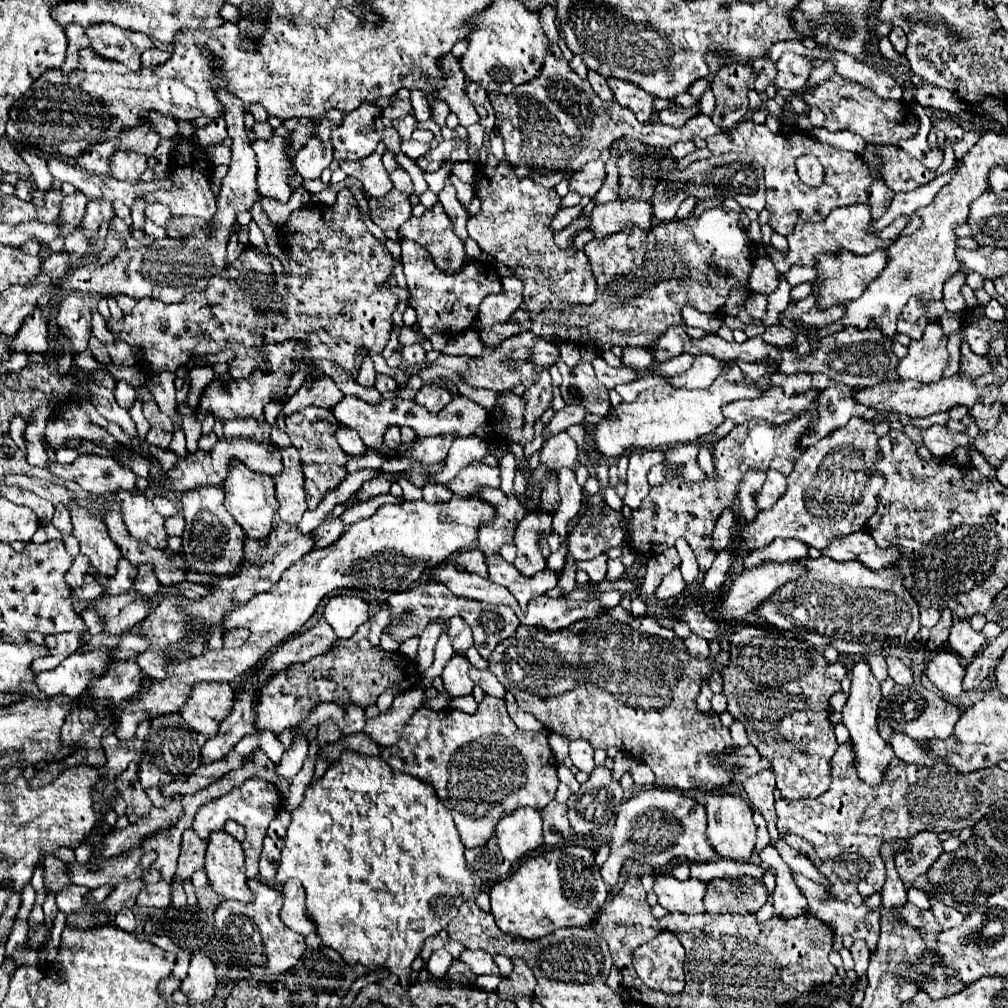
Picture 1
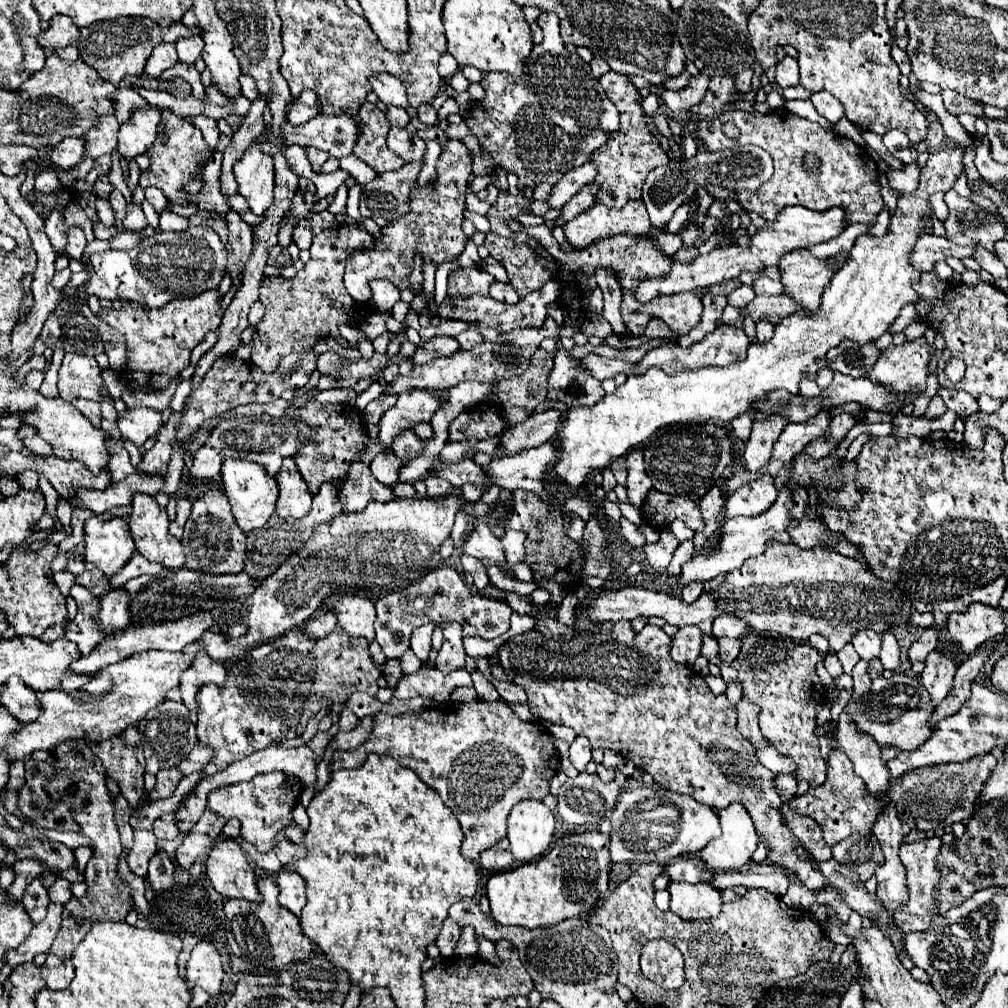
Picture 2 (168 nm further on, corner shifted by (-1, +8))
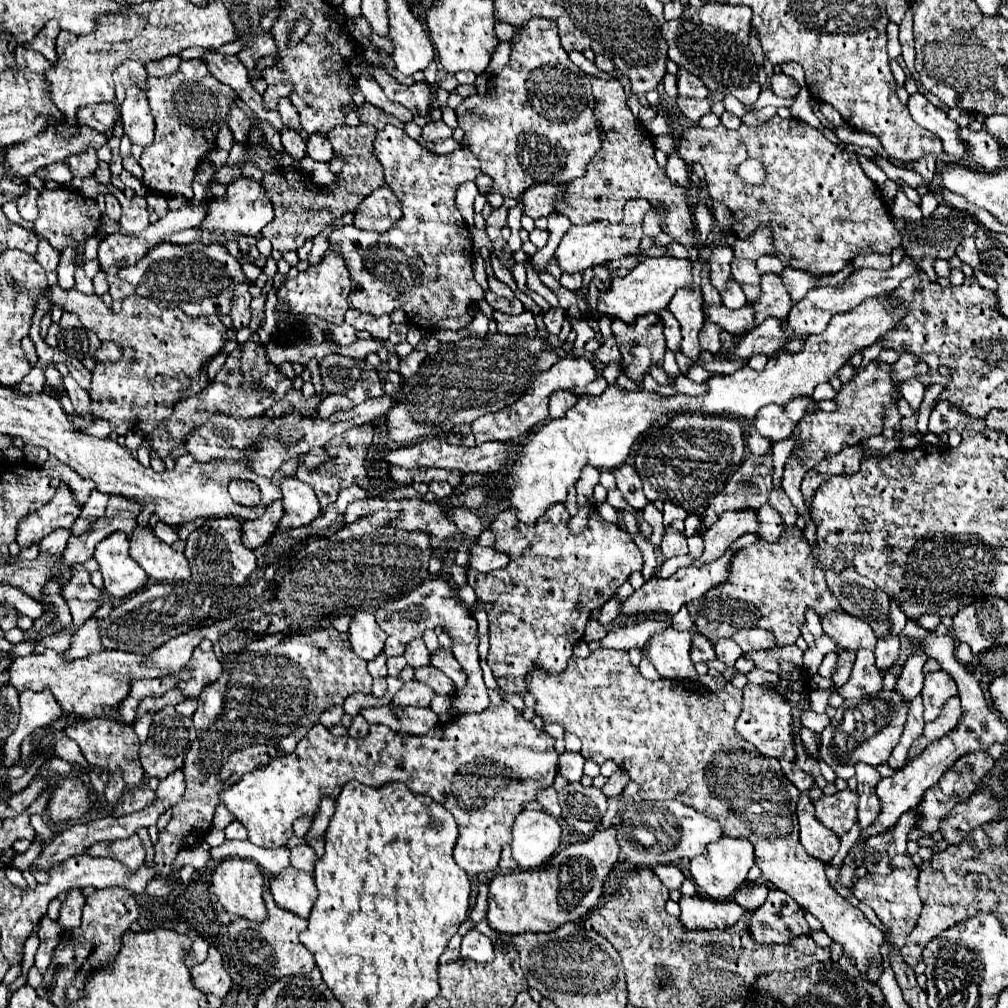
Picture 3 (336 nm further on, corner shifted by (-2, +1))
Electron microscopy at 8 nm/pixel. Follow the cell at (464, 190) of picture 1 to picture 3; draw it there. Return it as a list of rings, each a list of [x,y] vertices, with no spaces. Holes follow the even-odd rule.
[[[491,250],[492,253],[492,258],[491,258],[491,263],[492,263],[492,268],[494,271],[495,276],[505,284],[507,284],[513,291],[516,290],[517,285],[512,277],[510,271],[508,268],[504,267],[496,254],[494,253],[494,250]]]

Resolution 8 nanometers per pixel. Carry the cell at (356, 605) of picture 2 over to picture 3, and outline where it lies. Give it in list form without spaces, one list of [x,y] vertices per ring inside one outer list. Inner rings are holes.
[[[370,612],[354,614],[348,636],[354,654],[366,662],[374,660],[384,650],[384,630],[380,630]]]

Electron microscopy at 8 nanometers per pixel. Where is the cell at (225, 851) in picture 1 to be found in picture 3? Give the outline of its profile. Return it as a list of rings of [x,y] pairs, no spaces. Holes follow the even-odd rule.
[[[222,860],[212,874],[212,888],[222,908],[238,918],[262,922],[266,914],[260,868],[250,860]]]

